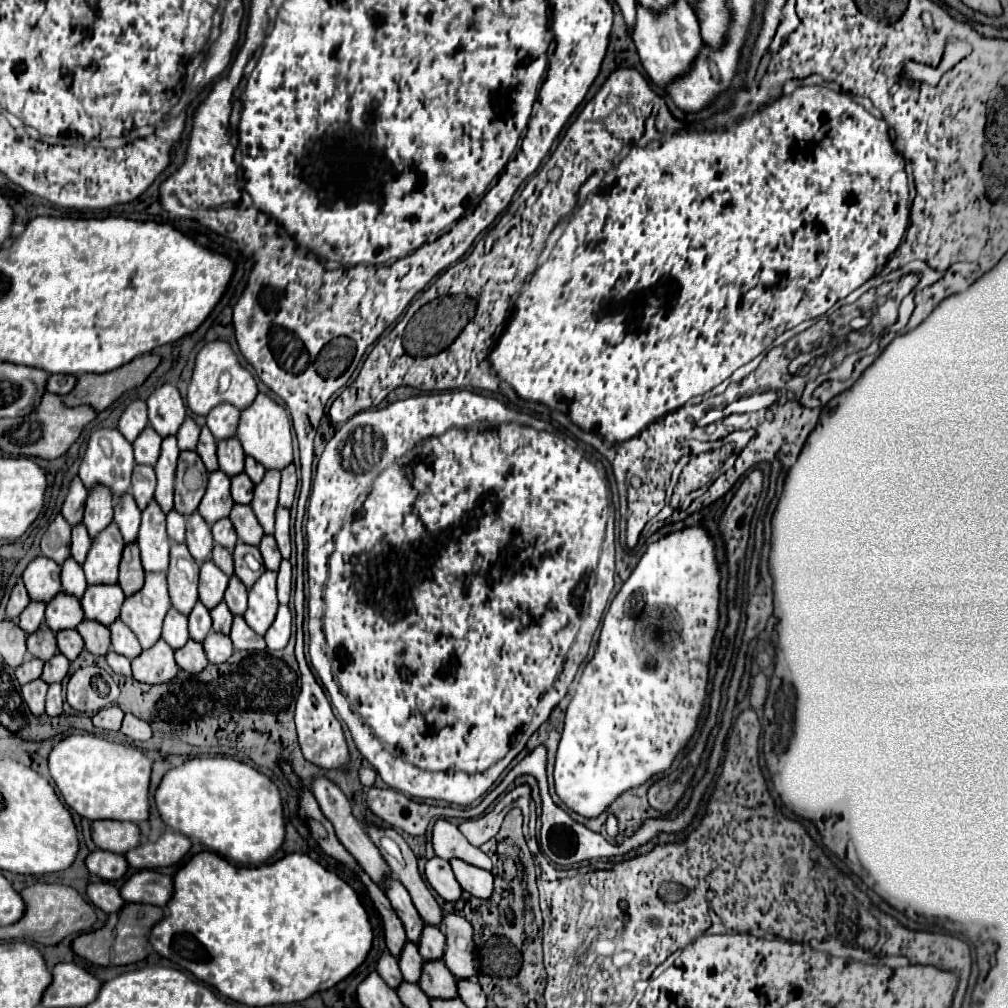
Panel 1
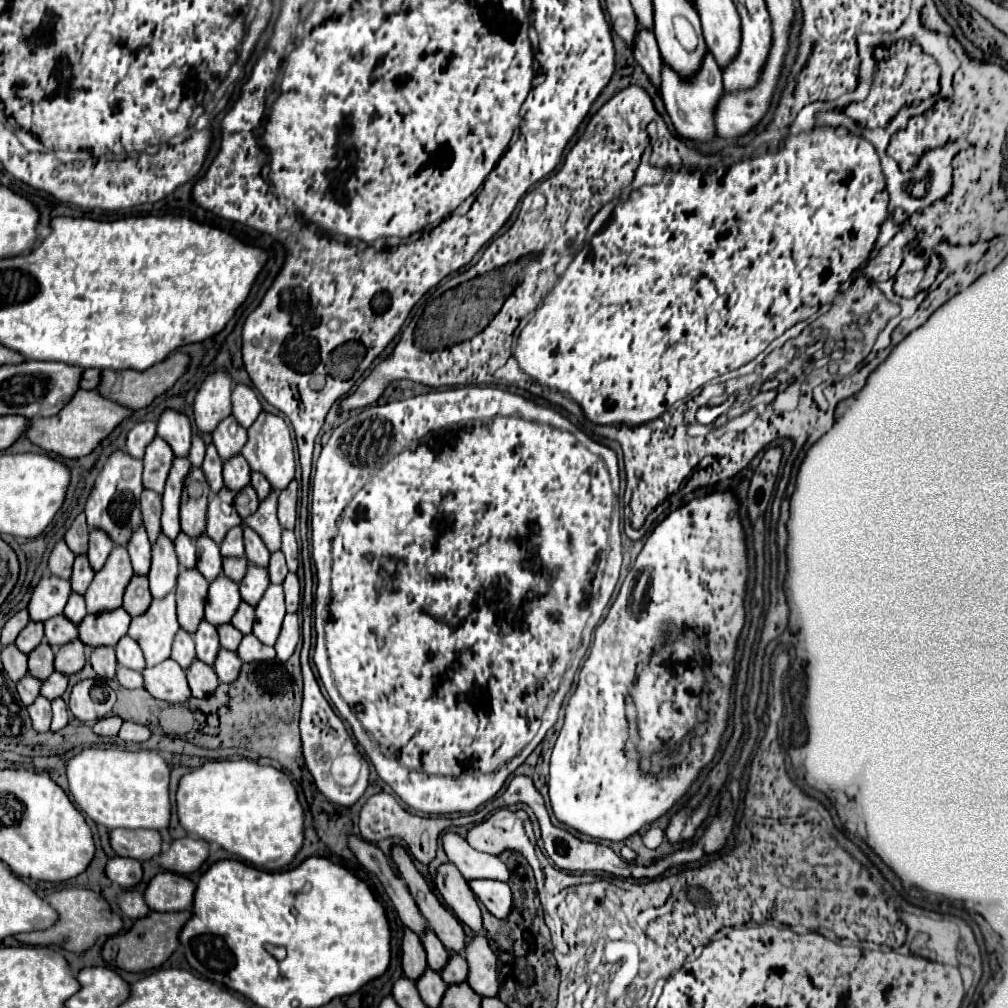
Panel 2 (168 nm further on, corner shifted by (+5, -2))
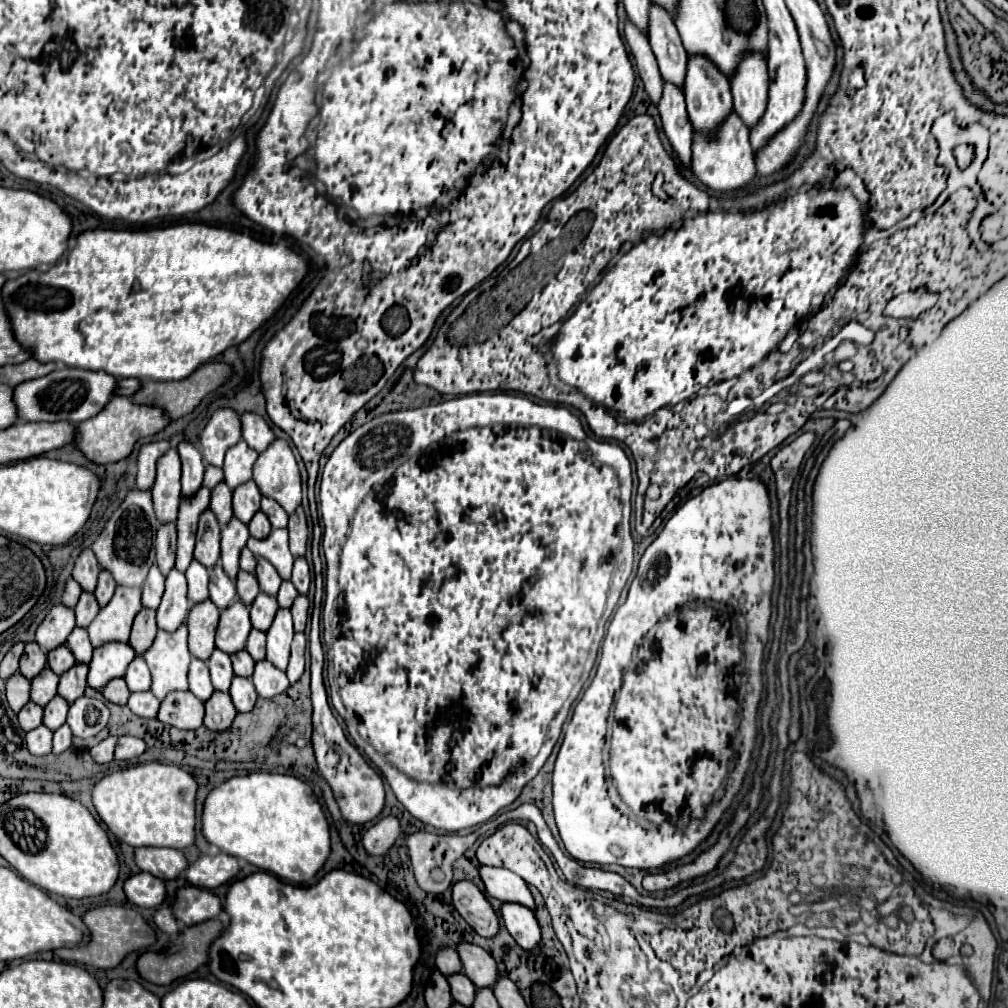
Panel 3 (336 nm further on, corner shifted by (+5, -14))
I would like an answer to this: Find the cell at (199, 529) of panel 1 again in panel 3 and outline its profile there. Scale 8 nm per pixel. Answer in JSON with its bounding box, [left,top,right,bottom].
[208,563,236,609]

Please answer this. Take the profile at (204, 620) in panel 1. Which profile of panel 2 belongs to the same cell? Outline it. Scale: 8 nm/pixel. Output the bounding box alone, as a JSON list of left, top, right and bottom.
[194,621,220,665]

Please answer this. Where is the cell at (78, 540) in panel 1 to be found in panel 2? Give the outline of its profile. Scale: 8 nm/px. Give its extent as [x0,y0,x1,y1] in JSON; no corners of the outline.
[72,555,92,595]

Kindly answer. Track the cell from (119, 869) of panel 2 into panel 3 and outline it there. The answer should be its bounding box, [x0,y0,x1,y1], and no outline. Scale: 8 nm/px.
[124,873,166,909]

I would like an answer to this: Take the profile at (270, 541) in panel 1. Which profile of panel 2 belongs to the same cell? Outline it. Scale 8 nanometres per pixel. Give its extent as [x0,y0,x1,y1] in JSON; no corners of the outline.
[268,551,288,585]

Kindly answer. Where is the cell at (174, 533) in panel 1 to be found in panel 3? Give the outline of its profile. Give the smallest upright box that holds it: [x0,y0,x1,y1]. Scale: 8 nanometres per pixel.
[186,559,208,603]

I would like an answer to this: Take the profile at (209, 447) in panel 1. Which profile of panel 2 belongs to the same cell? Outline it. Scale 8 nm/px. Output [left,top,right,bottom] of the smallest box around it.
[202,445,224,493]

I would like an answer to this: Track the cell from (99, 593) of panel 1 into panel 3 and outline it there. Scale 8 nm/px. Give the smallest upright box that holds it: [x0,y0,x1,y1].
[88,641,136,691]

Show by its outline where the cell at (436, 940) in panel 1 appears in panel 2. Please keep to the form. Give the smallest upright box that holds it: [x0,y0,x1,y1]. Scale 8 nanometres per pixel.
[442,955,468,985]

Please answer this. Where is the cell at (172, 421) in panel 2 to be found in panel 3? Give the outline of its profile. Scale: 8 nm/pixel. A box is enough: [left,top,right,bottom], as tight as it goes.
[178,441,204,495]

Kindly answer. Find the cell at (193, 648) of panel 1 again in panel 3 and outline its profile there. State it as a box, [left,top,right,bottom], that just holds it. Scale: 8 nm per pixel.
[204,691,236,731]

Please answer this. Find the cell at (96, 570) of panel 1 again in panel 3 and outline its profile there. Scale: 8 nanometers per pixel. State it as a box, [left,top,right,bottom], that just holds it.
[88,585,140,647]

